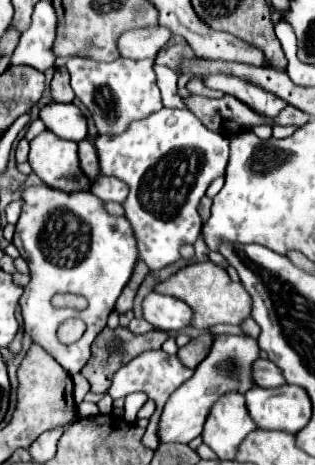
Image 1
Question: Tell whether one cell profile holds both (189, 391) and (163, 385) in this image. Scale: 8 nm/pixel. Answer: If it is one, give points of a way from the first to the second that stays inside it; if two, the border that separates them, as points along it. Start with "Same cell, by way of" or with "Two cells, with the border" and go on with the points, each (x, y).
Two cells, with the border (160, 444), (157, 437), (157, 427), (164, 404), (171, 396), (171, 393), (174, 393), (187, 379), (193, 376), (194, 370)

